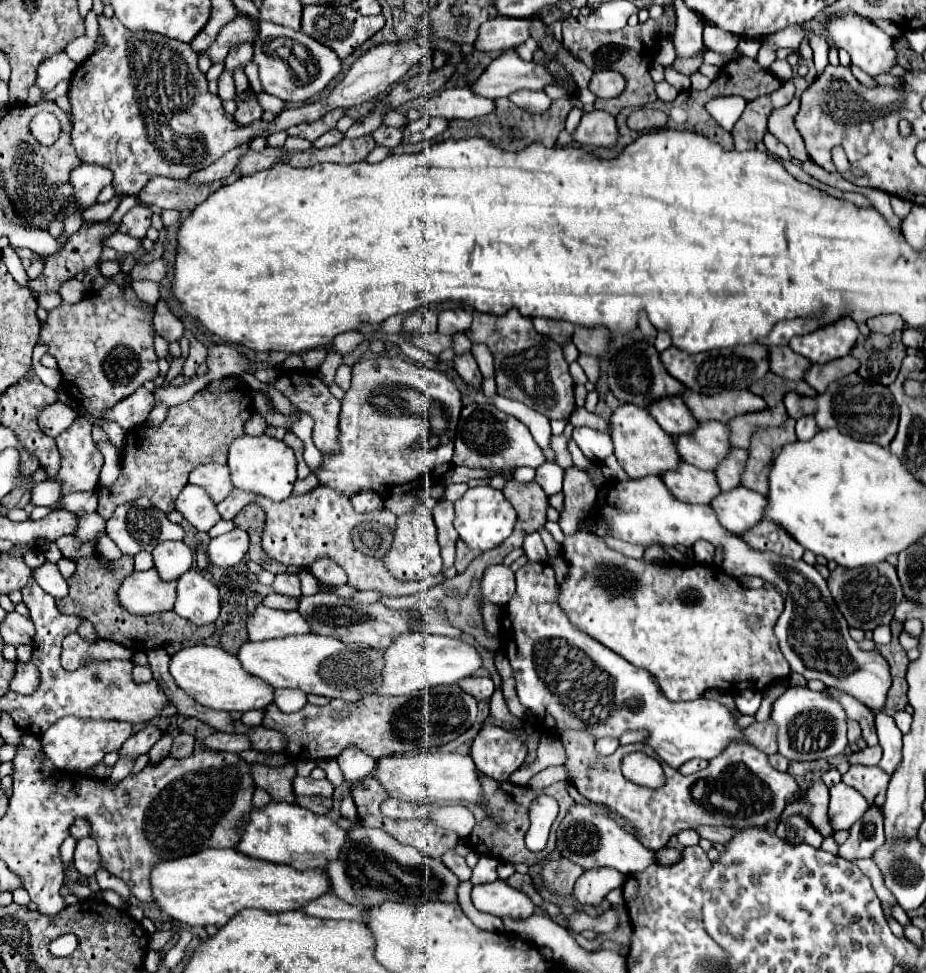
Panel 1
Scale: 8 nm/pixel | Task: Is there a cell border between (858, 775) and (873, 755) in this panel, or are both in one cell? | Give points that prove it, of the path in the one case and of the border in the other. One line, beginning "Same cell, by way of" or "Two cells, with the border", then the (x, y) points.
Two cells, with the border (851, 766), (858, 764), (861, 764), (861, 766), (878, 765)

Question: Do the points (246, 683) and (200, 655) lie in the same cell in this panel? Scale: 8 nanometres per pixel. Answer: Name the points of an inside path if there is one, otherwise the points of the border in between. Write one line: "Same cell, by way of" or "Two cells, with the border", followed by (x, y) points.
Same cell, by way of (225, 674)

